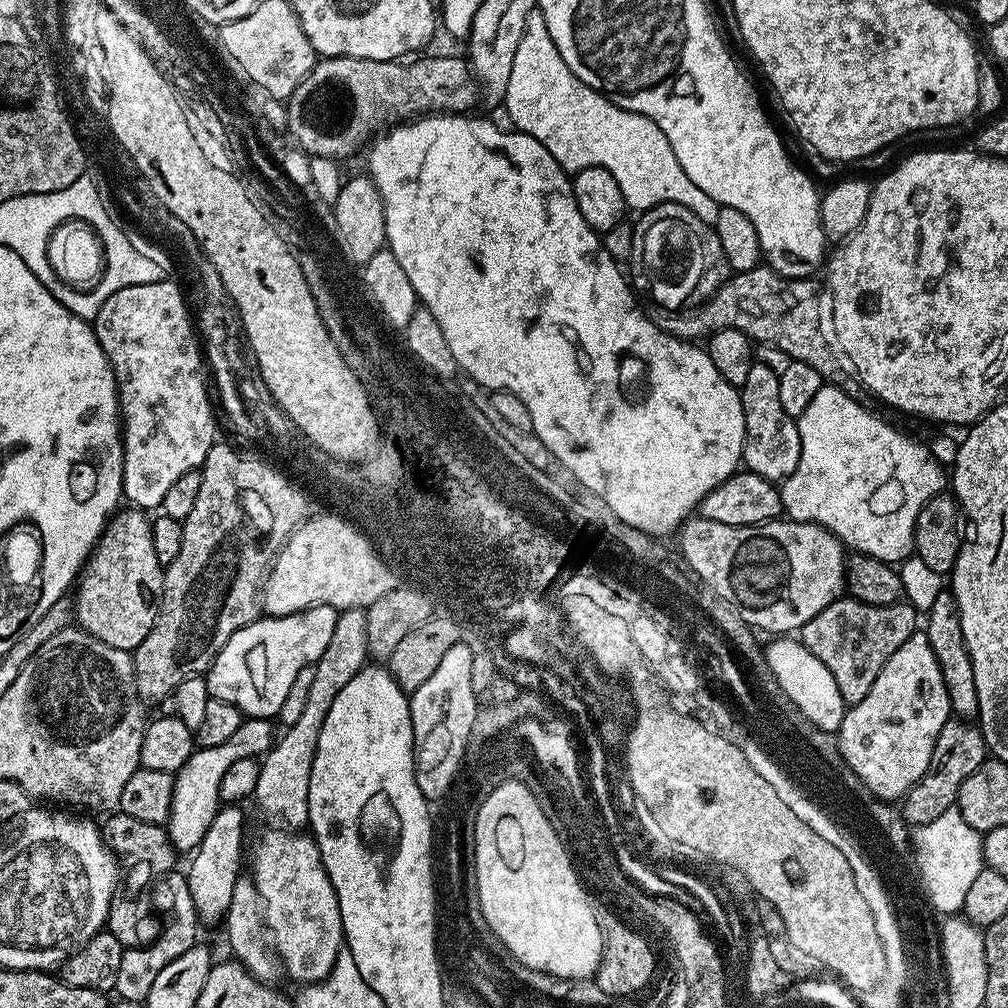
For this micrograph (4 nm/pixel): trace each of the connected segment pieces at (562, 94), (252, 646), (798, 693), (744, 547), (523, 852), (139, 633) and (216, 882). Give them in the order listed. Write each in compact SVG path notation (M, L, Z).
M539 10L526 18L522 42L514 50L514 66L510 66L510 82L502 108L512 119L511 127L530 134L530 138L538 138L565 172L575 174L587 168L610 170L629 209L681 204L702 218L702 222L715 225L721 205L686 178L666 134L650 118L622 110L608 96L577 78L570 66L562 62L562 54L558 54L558 46L554 46L554 38L550 38Z
M314 606L285 616L265 615L253 624L242 626L242 630L230 634L230 642L218 650L214 662L208 667L206 679L209 697L230 702L230 706L238 706L238 710L248 718L279 717L282 702L286 702L286 694L290 694L294 678L298 678L299 672L306 666L319 662L326 646L330 646L337 615L337 609L330 606Z
M776 638L772 645L765 647L764 660L767 671L776 679L775 687L784 692L790 700L801 711L805 719L817 727L818 730L829 733L839 733L840 723L846 711L846 705L842 694L838 694L838 682L834 682L834 674L810 654L810 650L799 639L788 638L783 644L783 639Z
M689 518L679 529L678 549L684 563L698 581L710 586L715 594L737 606L738 611L752 628L772 634L792 634L803 628L814 614L826 610L845 595L844 565L846 548L833 532L820 524L807 524L787 518L768 520L754 526L726 526L703 518Z
M506 781L482 802L476 818L476 866L481 912L511 959L558 978L591 980L597 975L603 958L603 930L595 910L585 904L542 807L522 782Z
M131 506L117 511L104 527L104 533L96 541L92 555L84 561L83 569L74 588L74 620L83 631L123 652L132 652L150 634L160 609L160 595L164 592L165 565L154 558L152 520L141 509Z
M223 805L213 813L210 826L207 827L199 847L195 849L189 868L186 868L196 914L203 923L204 921L217 923L227 915L234 886L242 874L244 814L241 810L239 805Z

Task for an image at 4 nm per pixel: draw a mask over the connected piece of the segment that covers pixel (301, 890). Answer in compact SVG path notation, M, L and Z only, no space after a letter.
M280 826L265 827L265 832L252 848L250 875L260 895L262 920L270 933L270 944L282 961L282 968L301 985L317 984L332 973L334 962L341 948L345 947L342 910L338 906L338 894L324 869L322 854L315 840L308 834L297 834Z

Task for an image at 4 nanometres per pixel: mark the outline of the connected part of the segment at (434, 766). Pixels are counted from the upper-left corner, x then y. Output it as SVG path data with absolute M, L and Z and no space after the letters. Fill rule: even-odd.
M467 642L450 646L434 674L430 674L430 678L426 678L426 682L422 682L422 686L418 686L418 690L410 696L416 781L425 800L429 796L440 795L440 791L447 788L463 748L464 737L468 736L469 724L473 722L472 691L469 687L472 650L473 645Z

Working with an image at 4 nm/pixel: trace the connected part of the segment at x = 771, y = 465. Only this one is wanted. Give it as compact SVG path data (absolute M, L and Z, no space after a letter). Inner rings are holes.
M754 362L750 375L739 388L742 414L744 415L744 455L745 469L773 482L783 482L798 466L802 454L800 431L796 425L797 417L786 414L782 406L782 394L778 390L780 374L770 370L770 366Z

